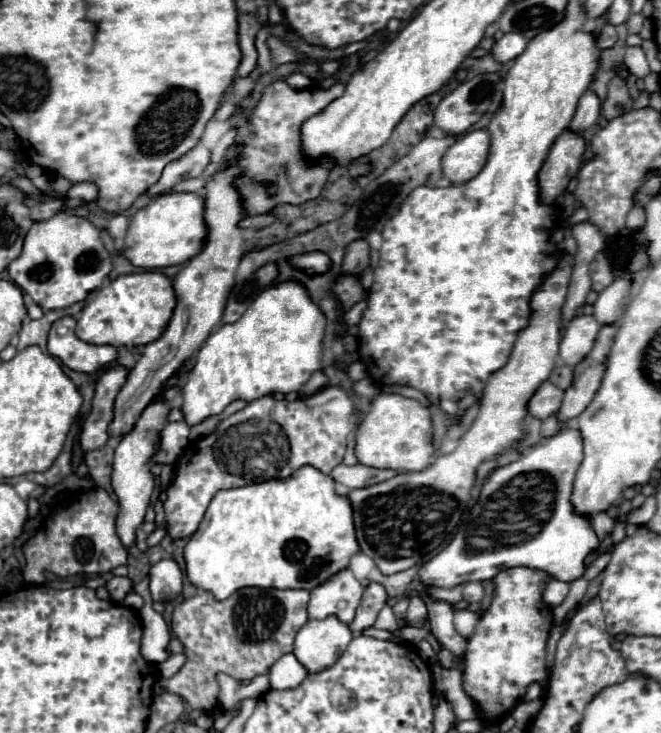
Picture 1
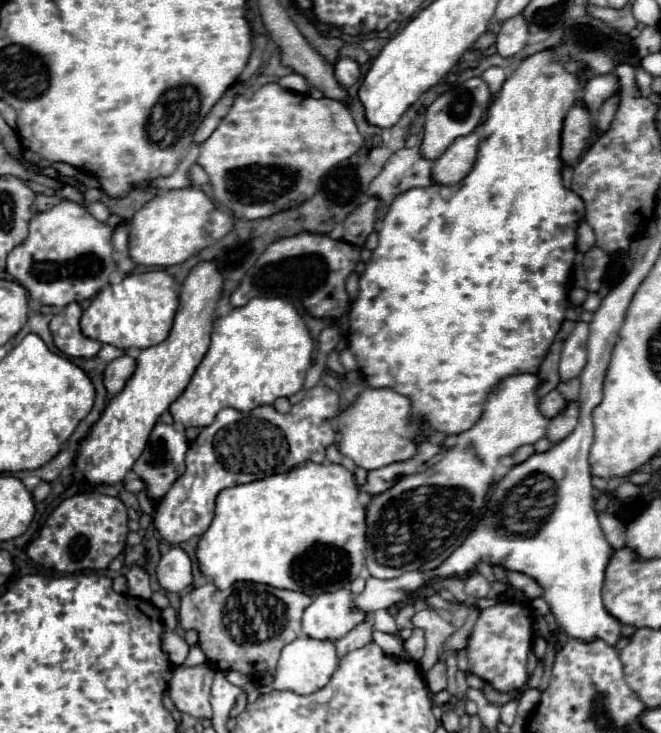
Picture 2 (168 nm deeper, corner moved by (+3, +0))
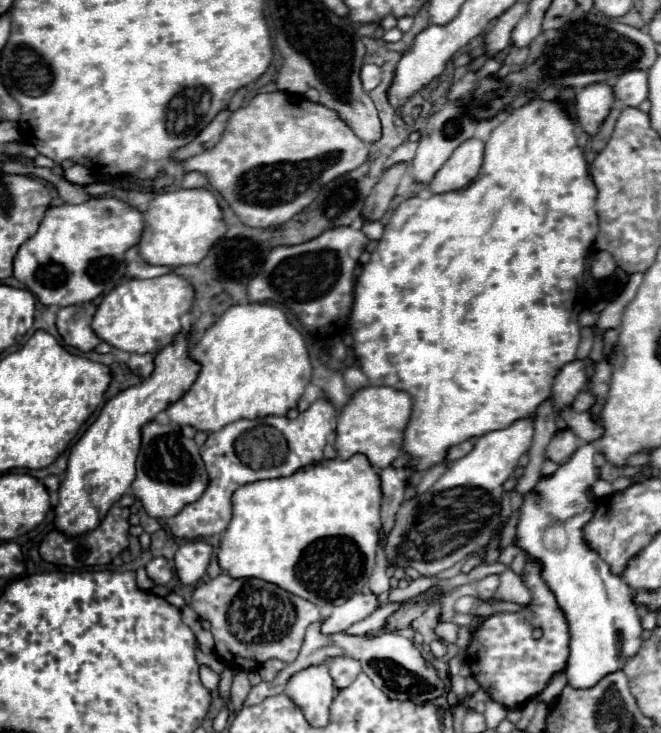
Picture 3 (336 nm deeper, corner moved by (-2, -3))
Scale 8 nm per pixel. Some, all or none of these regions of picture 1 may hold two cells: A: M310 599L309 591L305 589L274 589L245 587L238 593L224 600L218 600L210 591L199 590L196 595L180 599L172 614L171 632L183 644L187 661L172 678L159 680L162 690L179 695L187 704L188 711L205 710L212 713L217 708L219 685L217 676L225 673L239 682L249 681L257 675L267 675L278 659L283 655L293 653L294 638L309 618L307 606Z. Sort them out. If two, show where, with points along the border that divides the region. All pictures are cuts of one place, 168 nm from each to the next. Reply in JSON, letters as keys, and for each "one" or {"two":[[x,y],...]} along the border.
{"A":"one"}

